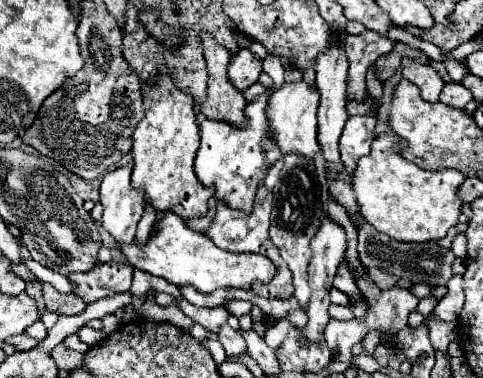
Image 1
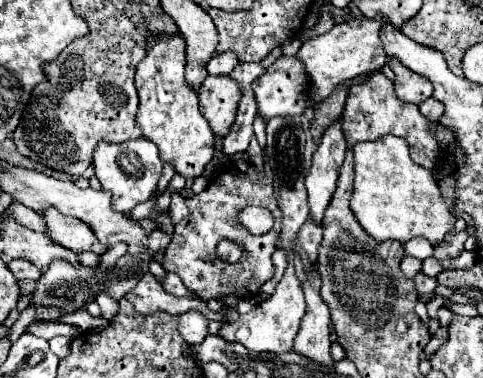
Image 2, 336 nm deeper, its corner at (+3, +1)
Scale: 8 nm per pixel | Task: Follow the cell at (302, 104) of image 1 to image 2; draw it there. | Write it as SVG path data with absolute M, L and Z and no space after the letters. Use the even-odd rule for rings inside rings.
M384 16L350 18L342 24L336 24L326 34L312 38L312 40L306 40L302 44L298 58L306 66L308 78L312 82L310 98L312 98L314 106L318 102L322 102L344 80L352 80L360 74L382 70L382 66L388 62L388 54L384 52L382 42L380 42L380 30L384 24L388 24L388 20Z

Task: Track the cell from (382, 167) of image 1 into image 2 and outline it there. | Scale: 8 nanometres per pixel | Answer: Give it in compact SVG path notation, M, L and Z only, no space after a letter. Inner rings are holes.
M382 136L354 146L354 192L350 208L362 228L378 242L408 242L422 236L434 246L448 232L454 232L456 224L456 218L442 200L440 186L434 182L432 172L414 164L408 156L406 140L396 136Z

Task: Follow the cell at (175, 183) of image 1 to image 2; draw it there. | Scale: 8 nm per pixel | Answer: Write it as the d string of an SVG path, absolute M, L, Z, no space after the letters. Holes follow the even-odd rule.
M152 36L152 46L148 50L148 54L144 56L144 60L136 66L136 76L134 76L134 84L140 96L140 108L136 114L136 122L142 128L144 138L152 140L158 150L160 150L160 158L162 162L168 162L176 168L178 174L182 174L186 178L186 188L192 186L192 180L196 176L202 174L204 166L212 160L214 154L214 134L206 122L206 118L200 114L198 108L198 94L186 84L184 80L184 40L182 36Z

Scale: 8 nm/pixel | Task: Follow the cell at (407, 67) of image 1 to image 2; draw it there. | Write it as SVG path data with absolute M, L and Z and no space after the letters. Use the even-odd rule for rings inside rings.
M390 58L388 64L390 64L390 68L396 74L394 88L396 88L396 96L400 100L414 102L414 104L422 104L426 98L432 96L432 84L430 84L428 78L412 72L398 58Z

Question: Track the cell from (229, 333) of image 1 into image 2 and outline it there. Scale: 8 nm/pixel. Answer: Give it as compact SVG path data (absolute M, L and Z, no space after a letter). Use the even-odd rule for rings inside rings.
M184 312L178 320L178 332L188 344L198 344L208 336L208 320L202 312Z

